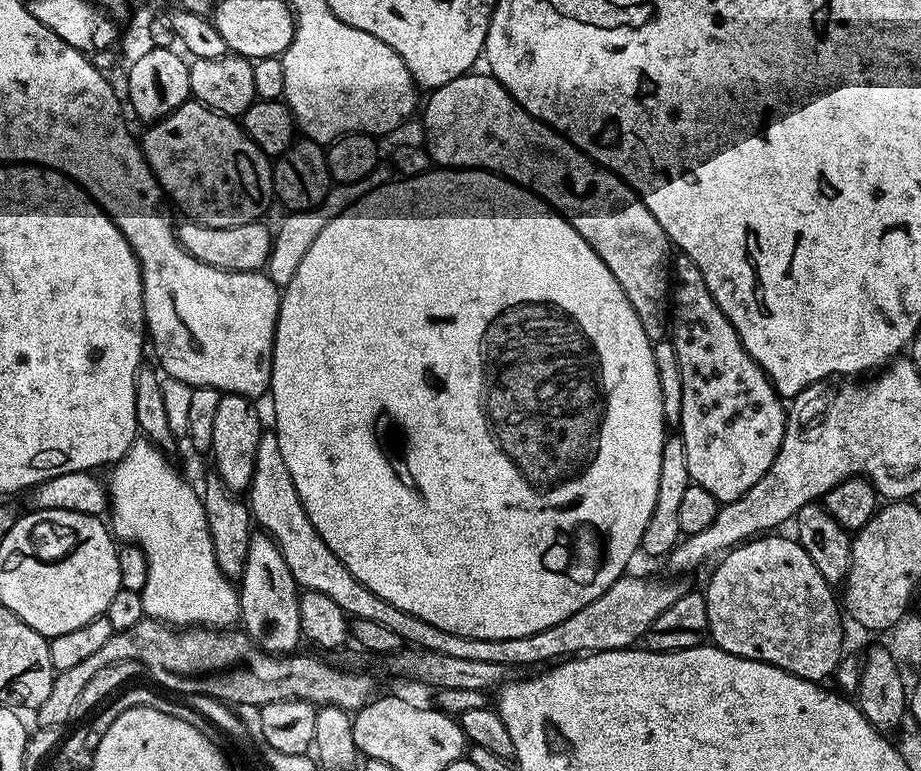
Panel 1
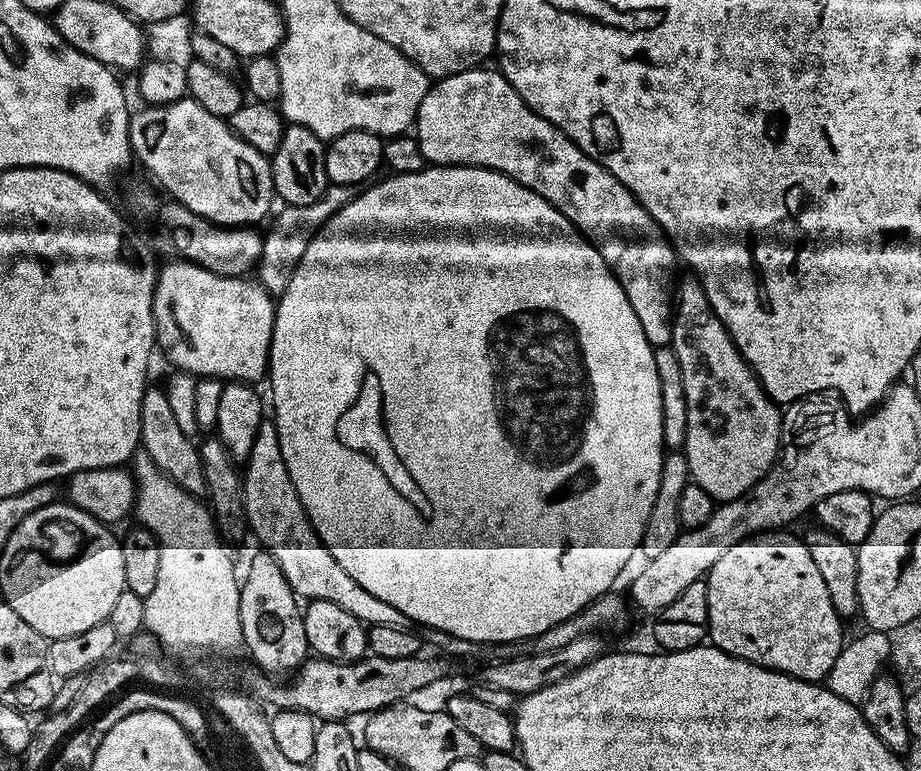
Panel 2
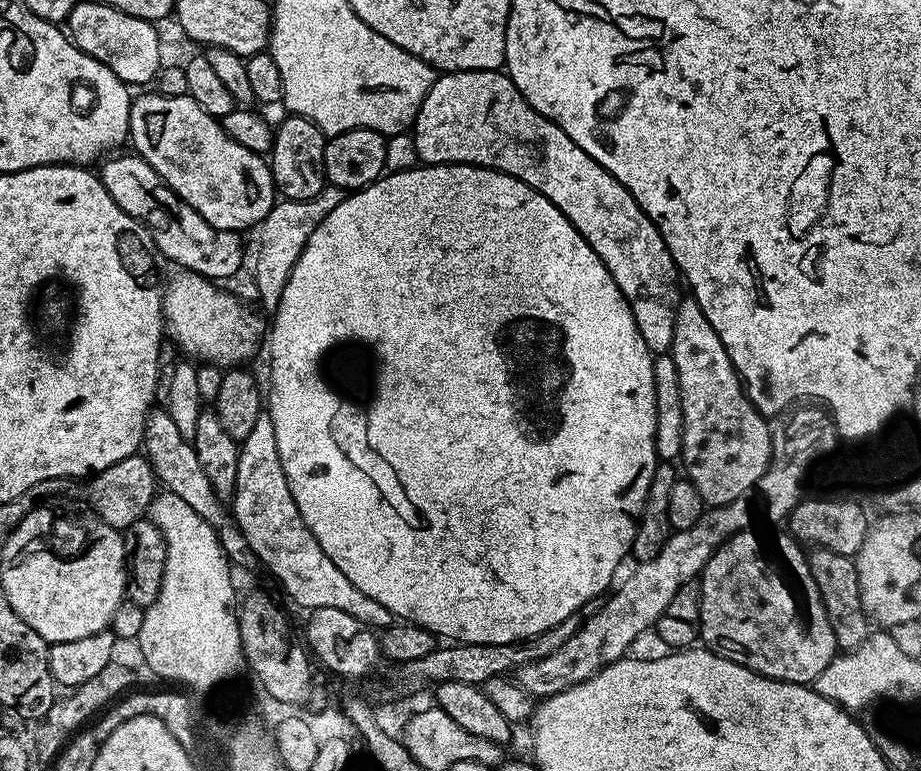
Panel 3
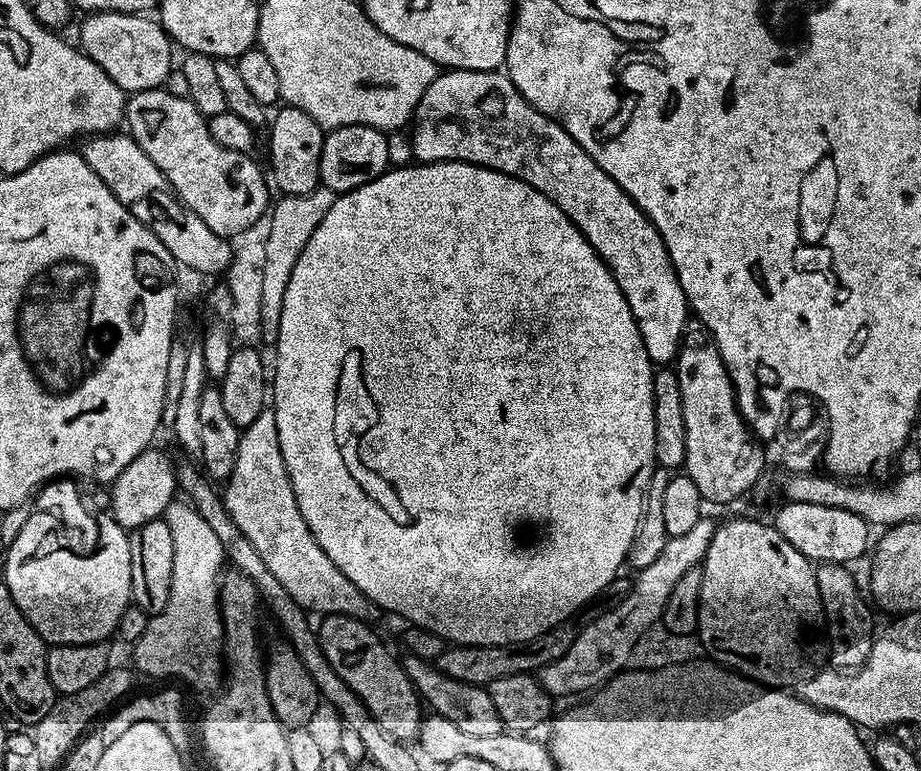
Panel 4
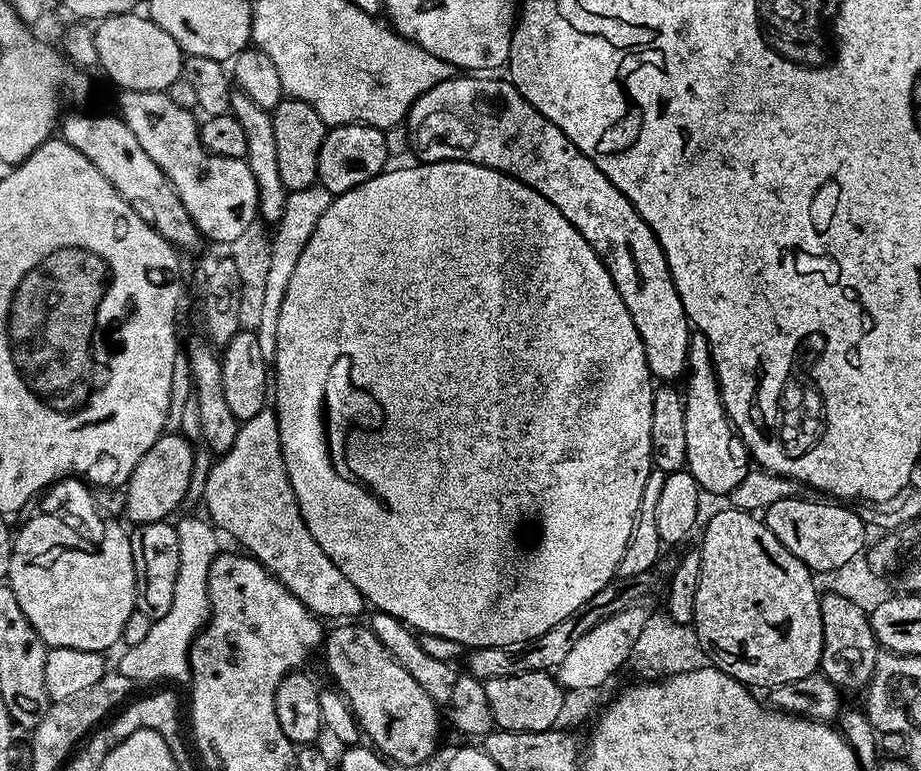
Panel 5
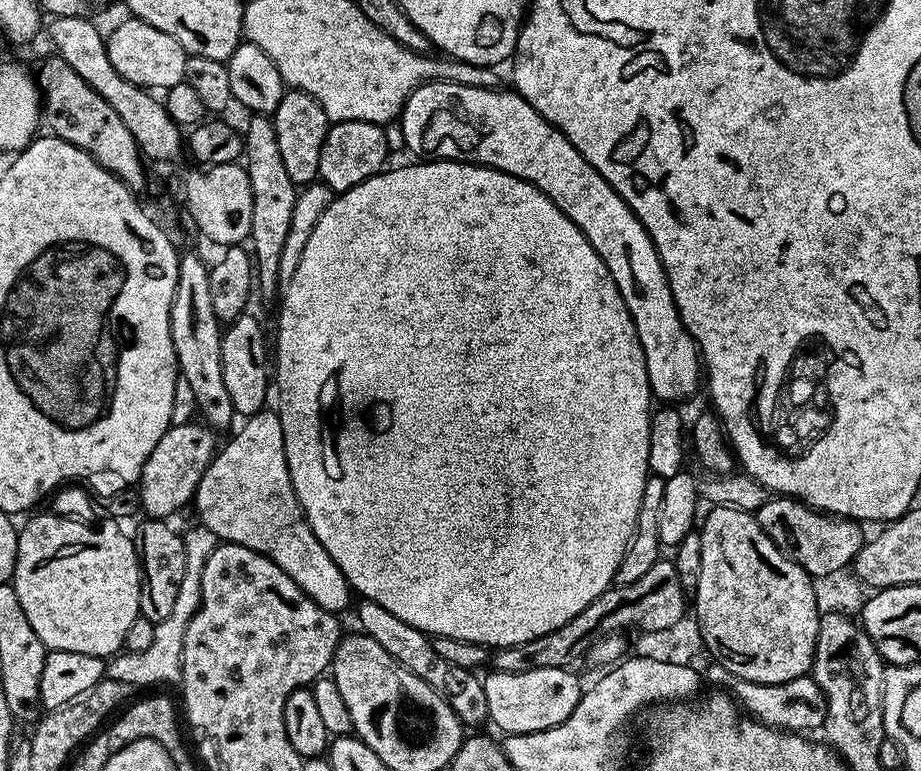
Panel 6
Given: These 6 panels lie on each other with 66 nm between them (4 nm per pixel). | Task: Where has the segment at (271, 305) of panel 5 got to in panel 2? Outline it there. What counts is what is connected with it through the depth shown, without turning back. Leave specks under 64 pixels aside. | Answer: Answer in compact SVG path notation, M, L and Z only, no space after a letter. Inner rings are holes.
M331 184L324 191L322 198L310 206L285 205L277 216L268 232L265 231L262 254L256 267L256 278L261 287L269 292L269 295L279 296L289 284L292 272L305 253L308 241L316 235L318 229L329 218L338 212L344 205L348 205L355 197L363 192L359 184Z

